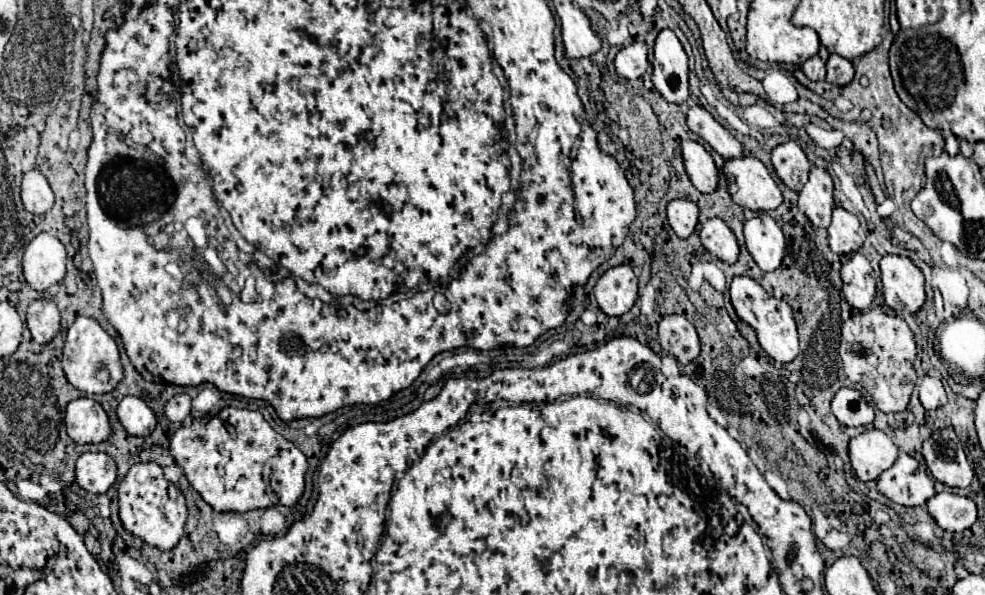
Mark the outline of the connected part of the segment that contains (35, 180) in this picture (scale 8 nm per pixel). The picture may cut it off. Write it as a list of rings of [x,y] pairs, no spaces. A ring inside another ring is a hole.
[[[30,170],[22,180],[22,204],[32,214],[46,214],[54,204],[54,194],[48,180],[38,172]]]

